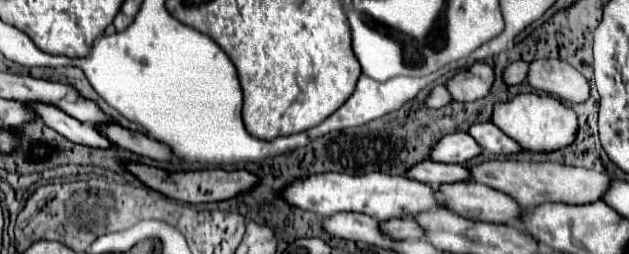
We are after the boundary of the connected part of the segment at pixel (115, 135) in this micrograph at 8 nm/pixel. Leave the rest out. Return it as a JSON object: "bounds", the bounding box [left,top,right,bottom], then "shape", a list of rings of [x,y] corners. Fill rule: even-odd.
{"bounds":[98,124,174,162],"shape":[[[120,124],[98,126],[98,130],[104,132],[106,138],[110,138],[120,148],[136,152],[140,156],[148,156],[148,158],[158,160],[158,162],[174,162],[174,154],[170,150],[170,146],[166,146],[164,142],[158,142],[158,140],[154,140],[154,138],[142,134],[142,132],[126,130]]]}

